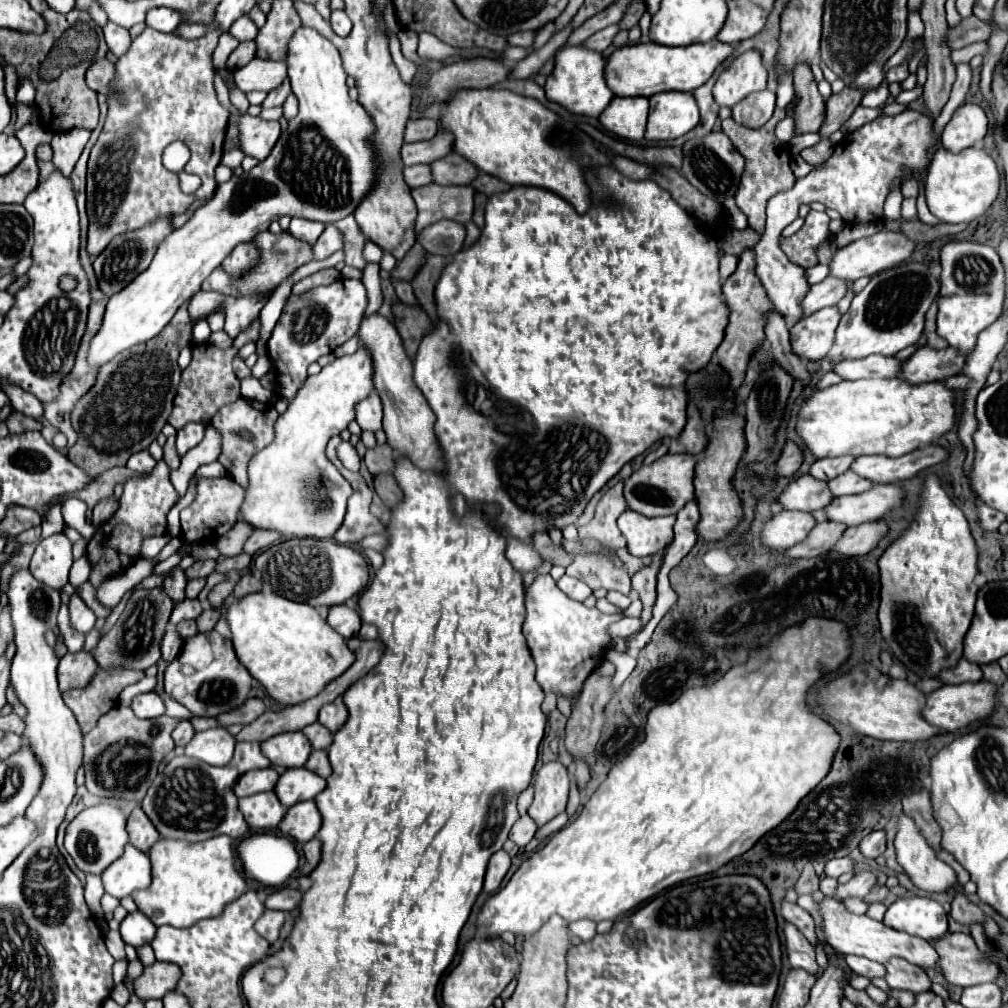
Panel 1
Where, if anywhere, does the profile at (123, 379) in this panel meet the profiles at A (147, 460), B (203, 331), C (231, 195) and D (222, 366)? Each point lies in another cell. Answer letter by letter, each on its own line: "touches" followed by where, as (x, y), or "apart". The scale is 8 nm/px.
A: touches (132, 454)
B: touches (191, 332)
C: touches (148, 340)
D: touches (174, 396)

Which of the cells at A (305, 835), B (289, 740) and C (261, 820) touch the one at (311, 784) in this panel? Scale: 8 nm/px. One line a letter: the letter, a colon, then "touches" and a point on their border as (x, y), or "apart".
A: touches (300, 801)
B: touches (295, 767)
C: touches (280, 800)

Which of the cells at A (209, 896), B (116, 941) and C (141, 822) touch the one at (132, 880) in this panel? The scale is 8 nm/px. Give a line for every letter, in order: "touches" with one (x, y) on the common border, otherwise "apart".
A: touches (151, 876)
B: apart
C: touches (137, 847)

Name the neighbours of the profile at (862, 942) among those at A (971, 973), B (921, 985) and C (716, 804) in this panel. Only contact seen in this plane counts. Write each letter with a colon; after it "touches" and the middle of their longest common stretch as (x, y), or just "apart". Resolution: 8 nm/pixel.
A: touches (938, 955)
B: touches (906, 961)
C: apart

